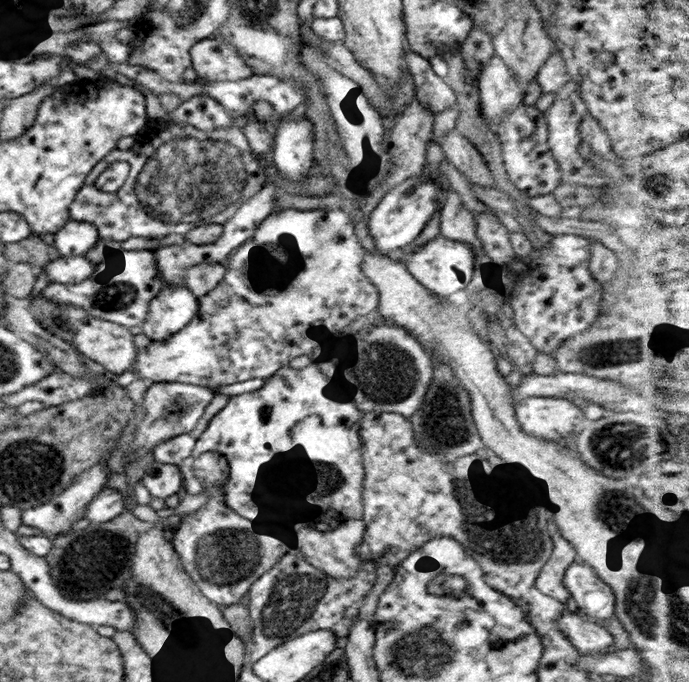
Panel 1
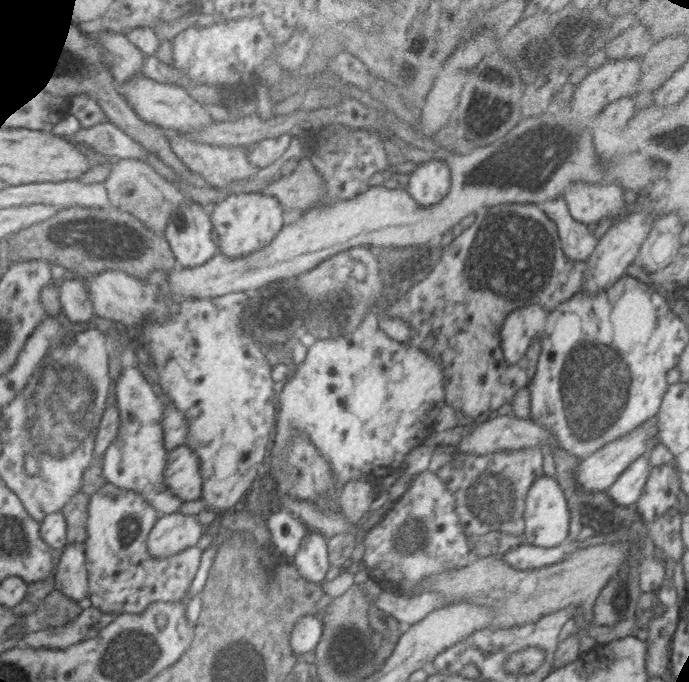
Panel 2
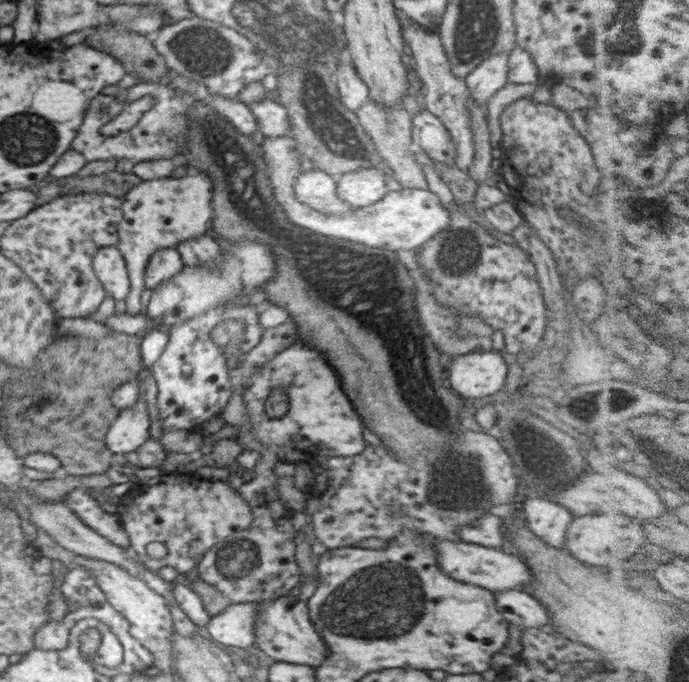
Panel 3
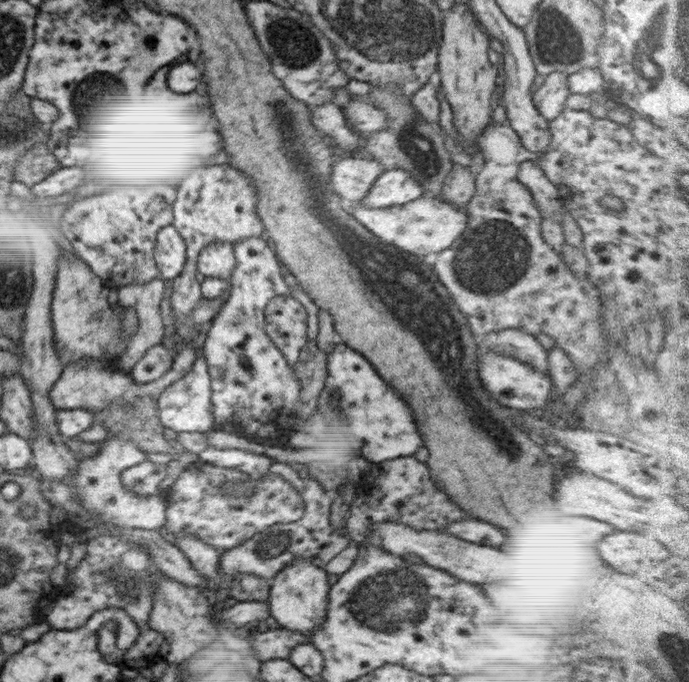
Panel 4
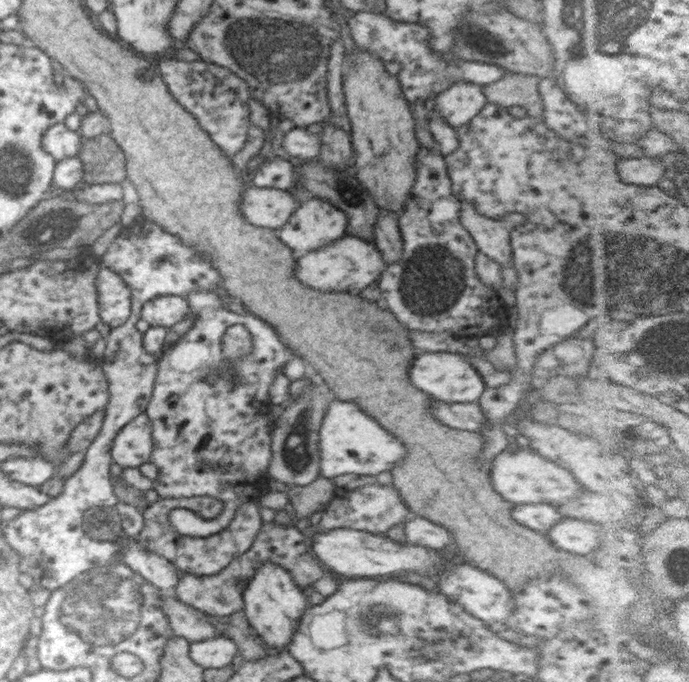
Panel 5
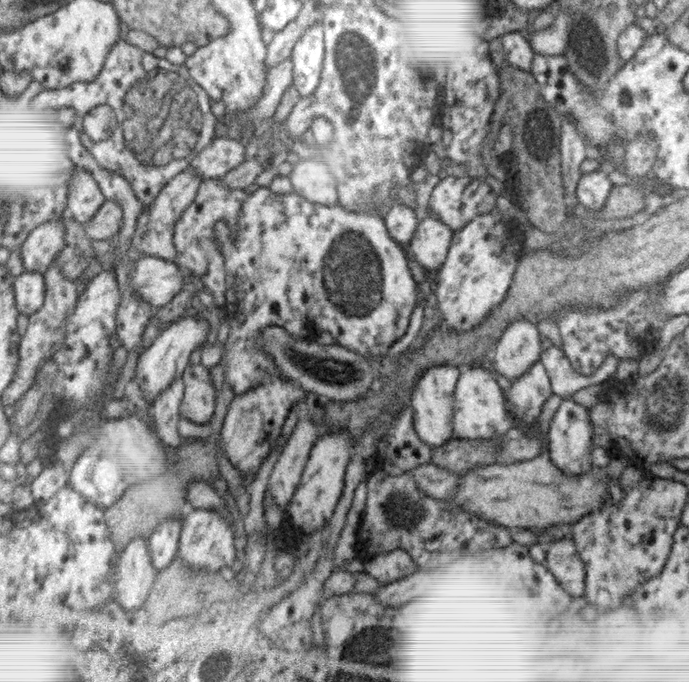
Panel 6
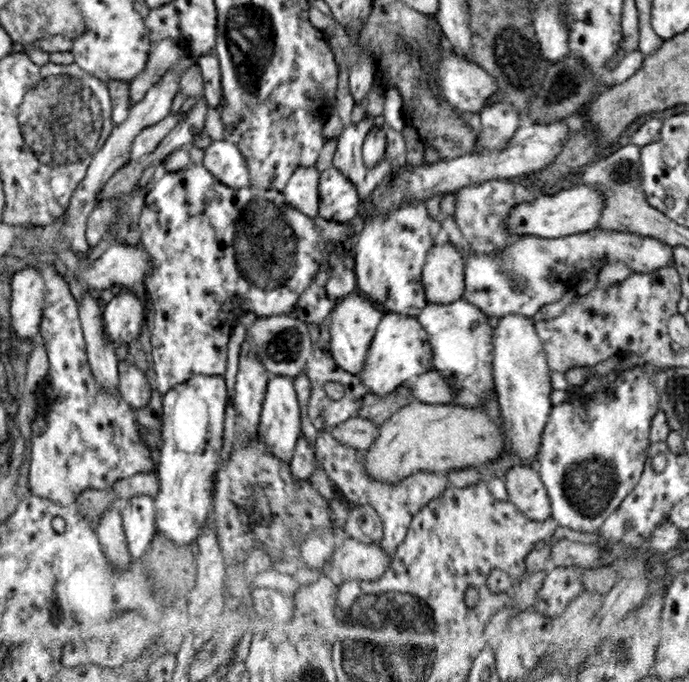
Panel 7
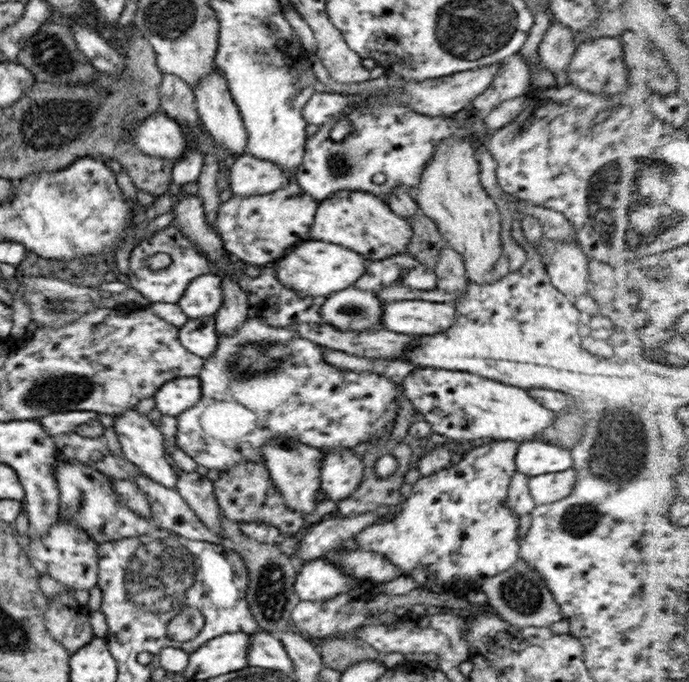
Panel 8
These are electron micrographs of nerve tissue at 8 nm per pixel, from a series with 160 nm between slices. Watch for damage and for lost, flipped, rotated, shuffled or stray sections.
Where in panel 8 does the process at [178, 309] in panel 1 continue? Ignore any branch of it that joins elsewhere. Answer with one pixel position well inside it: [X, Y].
[203, 297]

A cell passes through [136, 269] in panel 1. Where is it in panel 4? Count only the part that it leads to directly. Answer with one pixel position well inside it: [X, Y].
[117, 233]

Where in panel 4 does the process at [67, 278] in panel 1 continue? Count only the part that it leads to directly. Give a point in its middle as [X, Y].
[64, 181]

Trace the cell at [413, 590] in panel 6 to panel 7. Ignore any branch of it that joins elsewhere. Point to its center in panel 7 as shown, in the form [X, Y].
[356, 561]

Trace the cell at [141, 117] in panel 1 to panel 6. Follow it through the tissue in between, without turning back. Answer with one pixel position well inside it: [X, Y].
[646, 97]

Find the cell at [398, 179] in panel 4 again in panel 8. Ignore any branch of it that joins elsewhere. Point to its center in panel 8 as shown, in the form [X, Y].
[359, 220]

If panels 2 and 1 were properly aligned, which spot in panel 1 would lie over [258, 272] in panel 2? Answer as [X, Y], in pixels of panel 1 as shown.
[396, 297]

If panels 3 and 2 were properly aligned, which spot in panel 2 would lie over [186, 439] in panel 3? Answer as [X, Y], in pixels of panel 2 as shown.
[354, 501]

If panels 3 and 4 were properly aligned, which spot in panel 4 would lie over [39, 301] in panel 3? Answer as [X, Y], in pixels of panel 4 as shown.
[90, 274]

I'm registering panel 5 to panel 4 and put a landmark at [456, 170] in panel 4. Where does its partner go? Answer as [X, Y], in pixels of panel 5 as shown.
[376, 190]

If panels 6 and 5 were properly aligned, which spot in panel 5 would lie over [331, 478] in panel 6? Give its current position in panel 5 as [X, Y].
[419, 361]

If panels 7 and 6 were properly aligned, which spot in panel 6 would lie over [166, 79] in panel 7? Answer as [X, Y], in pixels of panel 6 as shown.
[268, 96]

